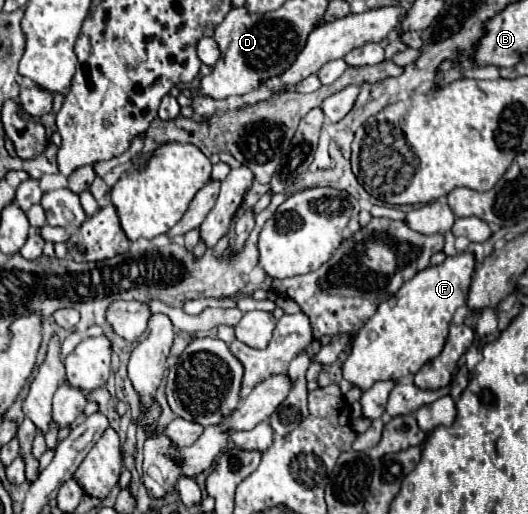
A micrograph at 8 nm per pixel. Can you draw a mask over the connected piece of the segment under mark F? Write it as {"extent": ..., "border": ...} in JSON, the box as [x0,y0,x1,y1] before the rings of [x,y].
{"extent":[344,251,474,391],"border":[[[464,251],[446,257],[444,263],[430,265],[416,273],[416,277],[406,281],[396,295],[380,303],[378,311],[368,319],[352,343],[352,351],[344,363],[344,379],[366,391],[376,381],[398,381],[414,375],[424,363],[438,357],[448,337],[452,315],[458,307],[466,305],[474,267],[474,253]]]}

